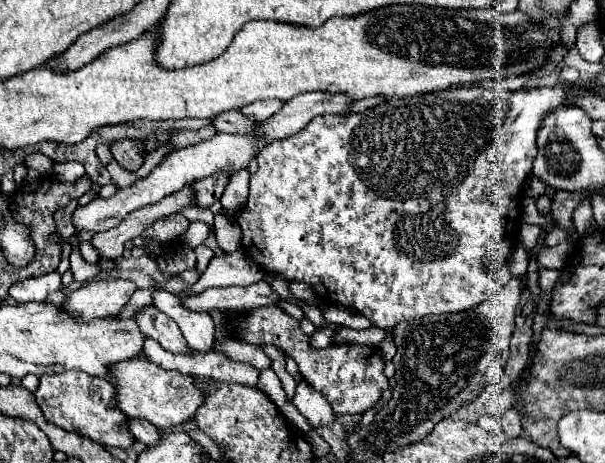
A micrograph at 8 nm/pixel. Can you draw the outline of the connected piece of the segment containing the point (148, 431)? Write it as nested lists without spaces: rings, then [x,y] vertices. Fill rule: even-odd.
[[[130,419],[130,421],[128,421],[128,429],[130,429],[130,433],[132,433],[138,441],[146,443],[148,447],[160,443],[160,439],[162,439],[162,435],[164,435],[158,427],[154,427],[152,423],[142,421],[142,419]]]

